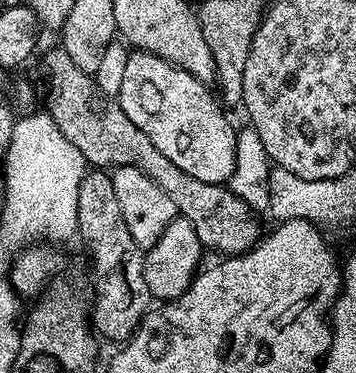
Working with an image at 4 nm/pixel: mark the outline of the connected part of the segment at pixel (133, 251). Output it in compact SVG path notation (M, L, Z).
M95 167L81 179L81 191L77 191L77 215L77 233L87 244L87 253L91 256L91 281L95 284L95 309L93 305L89 320L94 332L104 342L126 343L142 325L152 308L153 298L143 274L144 250L133 243L133 235L129 235L125 215L121 215L121 203L117 203L117 194L113 191L110 172Z

